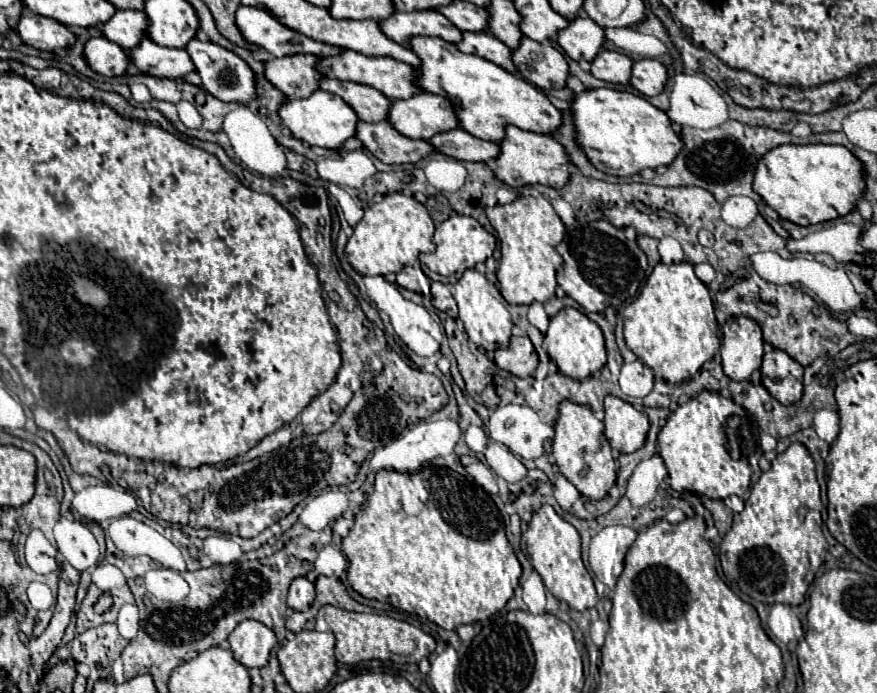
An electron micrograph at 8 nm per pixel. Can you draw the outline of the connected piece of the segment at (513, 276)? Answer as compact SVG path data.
M518 197L508 205L494 205L486 211L492 227L498 233L500 242L500 267L498 283L500 293L510 305L530 305L534 301L546 303L554 297L558 287L556 269L562 265L562 257L556 251L556 245L564 237L564 223L554 211L552 203L546 197Z

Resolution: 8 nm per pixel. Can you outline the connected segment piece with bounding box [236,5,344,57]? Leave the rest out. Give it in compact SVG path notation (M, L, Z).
M240 5L238 11L236 11L236 25L240 27L240 31L244 31L244 37L250 41L250 43L256 43L260 45L262 49L270 51L274 57L286 57L286 55L316 55L316 57L334 57L334 55L340 55L344 49L336 47L336 45L328 45L328 43L320 43L320 41L314 41L314 39L308 39L306 35L290 29L290 27L284 27L272 13L264 11L264 9L258 9L258 7L250 7L250 5Z

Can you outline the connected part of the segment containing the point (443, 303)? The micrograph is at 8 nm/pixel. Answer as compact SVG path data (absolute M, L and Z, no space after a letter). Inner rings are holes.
M432 281L432 305L440 311L456 309L456 301L454 301L448 285L444 285L440 281Z

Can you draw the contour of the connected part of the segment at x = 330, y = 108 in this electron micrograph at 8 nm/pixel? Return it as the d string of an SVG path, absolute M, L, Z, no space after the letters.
M314 91L310 97L306 99L296 99L296 101L288 101L280 107L280 117L284 127L288 127L288 131L300 139L306 141L308 145L318 145L324 149L340 149L350 137L356 135L356 125L358 125L358 115L356 111L338 95L332 95L328 91Z

